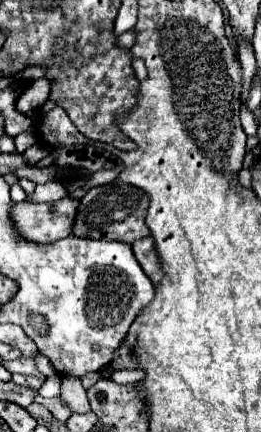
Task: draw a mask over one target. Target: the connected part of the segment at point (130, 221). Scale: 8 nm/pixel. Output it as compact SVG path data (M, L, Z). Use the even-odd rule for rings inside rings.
M110 183L110 185L92 187L82 197L78 217L74 223L74 235L90 237L90 239L110 239L122 243L132 243L136 239L148 237L150 231L146 229L144 223L148 203L150 203L148 195L130 183L118 183L118 185Z

